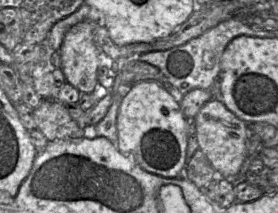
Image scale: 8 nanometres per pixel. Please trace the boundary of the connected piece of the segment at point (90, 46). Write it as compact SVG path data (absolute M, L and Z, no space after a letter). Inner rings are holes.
M87 18L71 27L59 49L66 81L81 93L93 93L97 83L101 50L94 42L96 23Z

